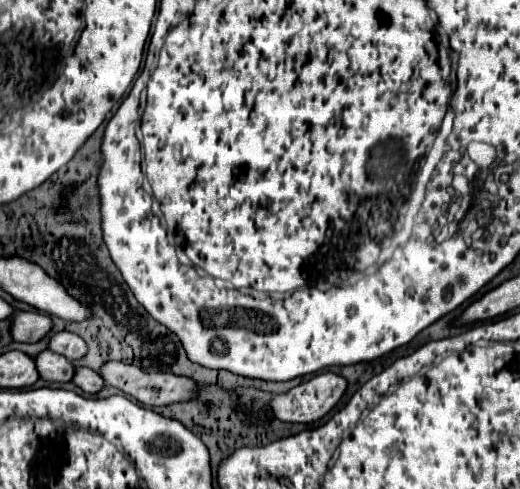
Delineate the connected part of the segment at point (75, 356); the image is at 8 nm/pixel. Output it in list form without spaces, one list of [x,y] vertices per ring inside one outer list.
[[[58,332],[50,340],[50,350],[66,356],[68,360],[80,360],[88,352],[86,342],[72,332]]]

